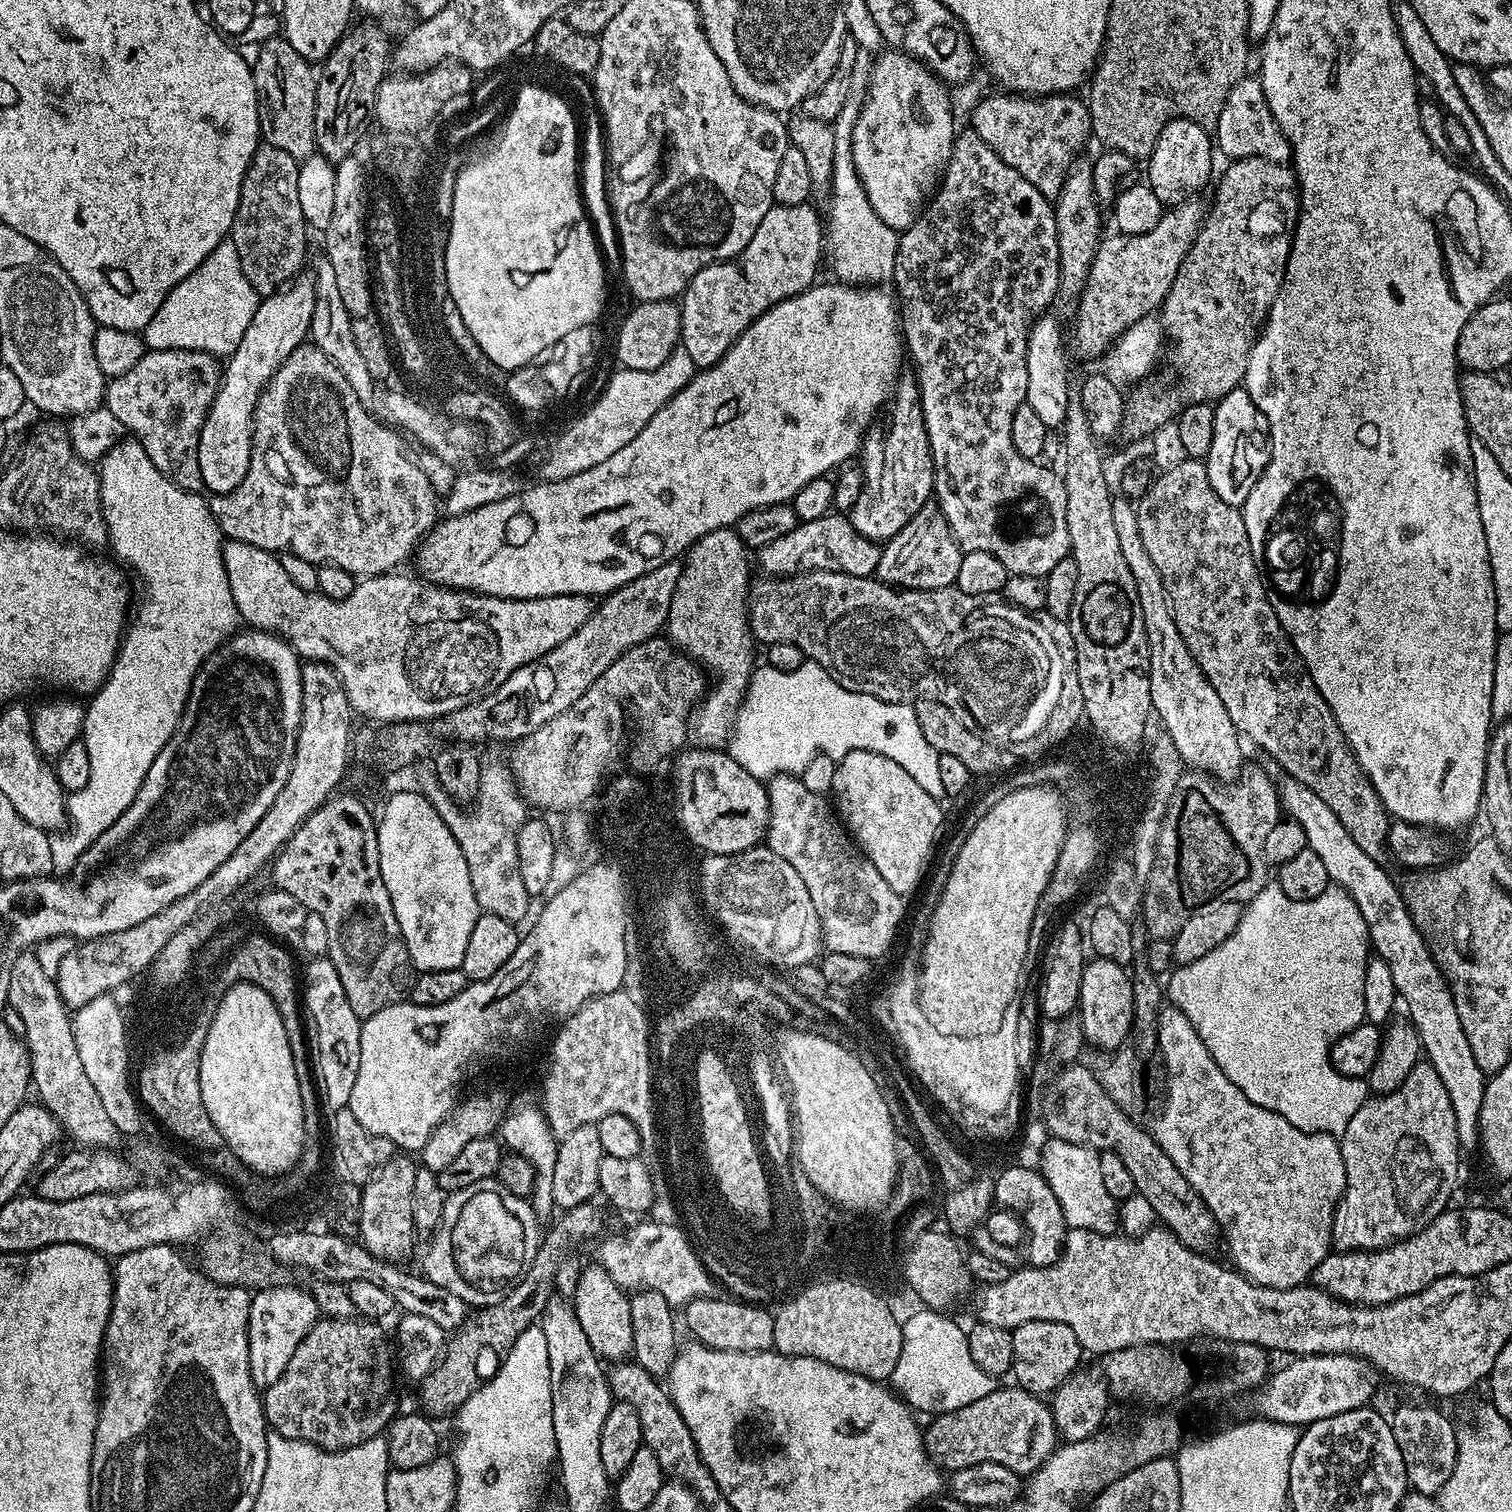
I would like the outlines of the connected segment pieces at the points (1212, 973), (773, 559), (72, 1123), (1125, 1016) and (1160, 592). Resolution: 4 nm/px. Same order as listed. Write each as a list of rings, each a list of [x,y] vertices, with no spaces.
[[[1269,882],[1254,899],[1248,901],[1244,908],[1244,917],[1238,922],[1238,926],[1230,934],[1230,938],[1226,938],[1226,942],[1222,942],[1214,950],[1210,950],[1210,954],[1202,954],[1202,958],[1198,958],[1198,962],[1179,965],[1167,977],[1169,980],[1168,984],[1166,980],[1166,996],[1175,1008],[1182,1010],[1182,1014],[1186,1016],[1190,1026],[1194,1026],[1198,1038],[1202,1038],[1202,1042],[1206,1046],[1206,1050],[1210,1050],[1214,1062],[1218,1062],[1222,1074],[1226,1074],[1226,1078],[1230,1082],[1234,1082],[1234,1086],[1238,1086],[1238,1090],[1242,1090],[1242,1094],[1246,1094],[1246,1098],[1250,1098],[1250,1102],[1271,1112],[1282,1114],[1282,1118],[1286,1118],[1286,1122],[1290,1122],[1290,1126],[1298,1126],[1298,1130],[1329,1132],[1332,1136],[1339,1138],[1346,1130],[1346,1126],[1350,1126],[1350,1118],[1354,1118],[1354,1114],[1358,1114],[1358,1110],[1370,1096],[1367,1083],[1354,1076],[1343,1076],[1337,1068],[1332,1067],[1331,1057],[1332,1042],[1342,1038],[1348,1032],[1353,1032],[1360,1024],[1365,1023],[1362,985],[1366,983],[1366,966],[1369,959],[1368,927],[1358,906],[1349,898],[1343,888],[1329,886],[1323,894],[1313,900],[1291,900],[1286,898],[1286,894],[1282,894],[1279,884]]]
[[[829,514],[814,518],[814,522],[799,521],[793,532],[759,548],[758,556],[760,568],[764,571],[761,573],[768,578],[799,576],[801,572],[841,572],[851,576],[872,576],[880,561],[881,551],[881,545],[877,541],[854,530],[847,515]]]
[[[28,950],[21,952],[19,958],[14,962],[10,970],[10,990],[8,991],[8,1003],[18,1012],[22,1018],[26,1032],[22,1037],[28,1045],[28,1058],[32,1062],[32,1079],[30,1081],[34,1092],[37,1092],[39,1103],[52,1111],[52,1116],[60,1123],[61,1129],[68,1132],[77,1140],[77,1145],[85,1149],[94,1148],[111,1149],[112,1144],[118,1139],[118,1133],[114,1122],[106,1118],[106,1110],[102,1106],[102,1101],[98,1098],[98,1090],[94,1090],[86,1069],[82,1067],[82,1058],[78,1058],[78,1046],[74,1042],[74,1030],[72,1029],[72,1016],[70,1009],[60,996],[60,989],[57,981],[53,977],[47,976],[38,958]]]
[[[1096,956],[1089,959],[1082,970],[1082,990],[1078,1005],[1080,1016],[1079,1031],[1083,1039],[1088,1040],[1096,1048],[1112,1054],[1125,1047],[1124,1039],[1129,1039],[1132,1032],[1132,1011],[1134,1010],[1134,994],[1132,993],[1132,977],[1129,969],[1118,962],[1110,962],[1106,958]]]
[[[1123,494],[1113,495],[1112,514],[1114,530],[1118,533],[1118,546],[1126,558],[1126,566],[1130,566],[1130,574],[1134,574],[1134,586],[1140,595],[1140,605],[1144,615],[1144,625],[1148,631],[1148,657],[1152,673],[1150,682],[1153,693],[1165,696],[1164,724],[1173,740],[1193,740],[1193,748],[1184,748],[1183,759],[1208,760],[1202,764],[1203,771],[1217,777],[1235,777],[1240,764],[1241,733],[1237,732],[1234,722],[1226,714],[1226,706],[1218,698],[1214,686],[1205,680],[1196,659],[1190,654],[1186,642],[1178,635],[1178,626],[1172,617],[1172,609],[1164,594],[1162,574],[1154,566],[1150,554],[1146,554],[1146,546],[1142,546],[1142,534],[1138,534],[1138,514],[1136,504]]]

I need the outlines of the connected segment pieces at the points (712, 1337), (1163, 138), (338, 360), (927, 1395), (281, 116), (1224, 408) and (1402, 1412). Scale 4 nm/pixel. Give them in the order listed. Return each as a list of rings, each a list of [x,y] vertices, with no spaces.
[[[715,1295],[699,1296],[683,1305],[684,1324],[695,1339],[707,1348],[727,1352],[767,1352],[774,1342],[774,1322],[754,1303],[743,1303],[735,1298],[715,1300]]]
[[[1171,120],[1158,134],[1158,142],[1146,160],[1146,182],[1158,194],[1158,202],[1171,206],[1199,197],[1212,176],[1212,152],[1214,156],[1209,129],[1189,120]]]
[[[320,256],[314,264],[315,283],[315,306],[314,316],[311,318],[311,330],[309,337],[316,348],[322,350],[327,357],[330,357],[334,364],[346,374],[346,382],[354,386],[354,394],[365,402],[371,401],[372,395],[377,395],[377,381],[374,380],[370,371],[366,368],[365,359],[358,351],[357,342],[354,341],[353,317],[350,316],[343,305],[342,297],[339,296],[338,281],[335,279],[334,266],[330,264],[327,257]]]
[[[927,1306],[919,1309],[921,1312],[913,1314],[902,1324],[902,1354],[898,1354],[898,1366],[894,1366],[894,1374],[890,1377],[891,1387],[897,1396],[909,1408],[920,1412],[953,1412],[962,1406],[970,1406],[970,1402],[978,1402],[978,1398],[986,1398],[998,1386],[997,1381],[986,1370],[981,1370],[970,1358],[967,1331],[959,1328],[954,1321],[940,1310],[933,1310]]]
[[[283,38],[263,41],[258,50],[258,62],[252,64],[252,77],[256,87],[256,97],[260,103],[260,135],[263,143],[278,146],[278,150],[286,150],[297,162],[316,152],[316,135],[314,134],[314,106],[316,105],[317,73],[312,72],[313,65],[290,46]]]
[[[1242,386],[1230,390],[1230,394],[1215,401],[1214,407],[1214,442],[1210,442],[1210,454],[1206,458],[1208,465],[1208,477],[1210,486],[1214,486],[1214,494],[1222,498],[1230,506],[1240,508],[1250,498],[1250,490],[1254,490],[1254,482],[1264,473],[1264,467],[1268,465],[1270,455],[1270,441],[1266,431],[1266,425],[1262,419],[1262,413],[1254,406],[1250,394]]]
[[[1404,1404],[1396,1413],[1391,1413],[1390,1423],[1394,1430],[1394,1438],[1398,1442],[1398,1450],[1402,1450],[1402,1462],[1406,1462],[1406,1474],[1411,1491],[1421,1492],[1423,1496],[1436,1496],[1446,1486],[1446,1478],[1454,1474],[1456,1461],[1457,1425],[1451,1424],[1436,1408],[1423,1408],[1420,1404]]]

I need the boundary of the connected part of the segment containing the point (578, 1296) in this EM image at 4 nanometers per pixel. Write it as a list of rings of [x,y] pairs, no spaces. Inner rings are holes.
[[[599,1266],[586,1269],[584,1273],[577,1275],[575,1280],[577,1289],[574,1290],[570,1303],[590,1346],[594,1346],[601,1361],[623,1361],[632,1351],[633,1327],[629,1293],[619,1288],[614,1278],[610,1278],[610,1274],[606,1274],[606,1270]]]

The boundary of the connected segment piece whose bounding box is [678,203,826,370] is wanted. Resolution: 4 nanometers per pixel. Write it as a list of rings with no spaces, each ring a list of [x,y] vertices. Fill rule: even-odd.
[[[773,203],[766,218],[758,222],[754,238],[746,242],[746,246],[737,256],[698,270],[698,274],[694,274],[692,281],[684,287],[678,300],[682,318],[680,344],[686,350],[686,354],[690,354],[690,358],[696,360],[697,369],[703,370],[719,362],[726,350],[730,350],[733,342],[762,314],[766,314],[766,310],[813,287],[817,279],[816,271],[820,268],[820,247],[825,247],[826,236],[822,231],[822,216],[820,220],[819,214],[812,207],[811,203],[798,206]]]

